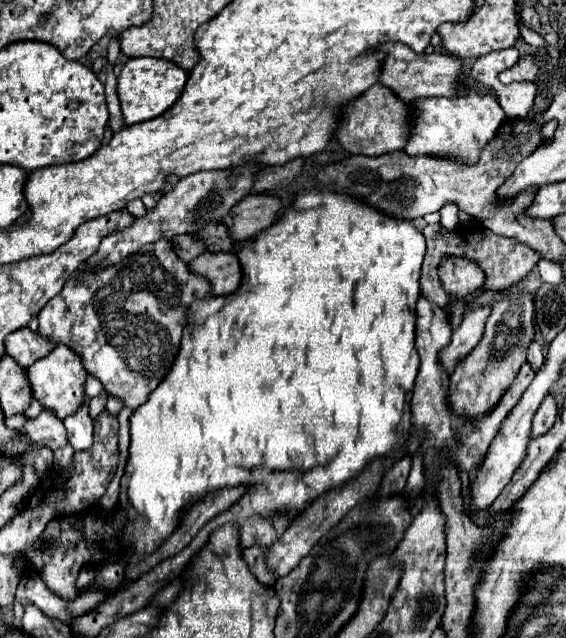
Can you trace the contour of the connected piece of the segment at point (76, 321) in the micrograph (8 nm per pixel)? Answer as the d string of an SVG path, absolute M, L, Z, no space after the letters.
M160 240L142 246L112 270L84 274L84 282L80 282L80 274L72 276L64 290L40 310L38 334L48 342L72 348L82 358L86 372L96 376L110 396L124 400L126 406L140 406L166 376L150 362L174 362L188 308L208 292L206 278L192 274L178 260L170 240Z

